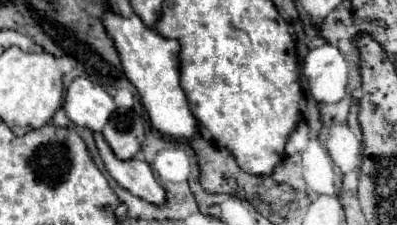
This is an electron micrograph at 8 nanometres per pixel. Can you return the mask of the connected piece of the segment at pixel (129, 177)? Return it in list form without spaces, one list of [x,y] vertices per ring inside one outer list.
[[[95,134],[95,142],[99,148],[99,154],[105,162],[107,172],[111,174],[111,178],[125,190],[129,190],[133,196],[147,200],[155,206],[163,206],[167,202],[165,198],[165,190],[159,186],[159,182],[155,180],[149,164],[145,160],[139,158],[131,158],[131,160],[117,160],[111,152],[111,148],[105,144],[101,134]]]

